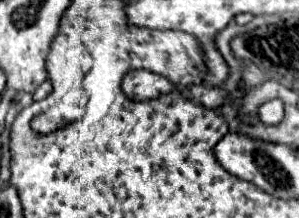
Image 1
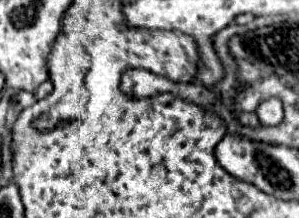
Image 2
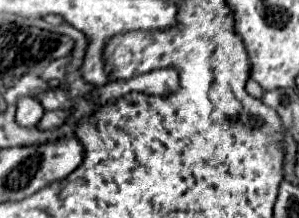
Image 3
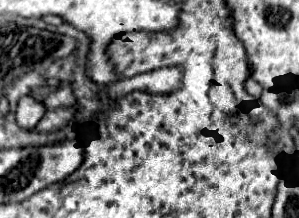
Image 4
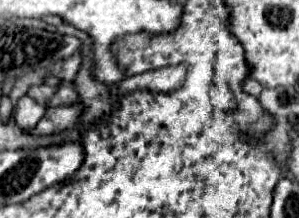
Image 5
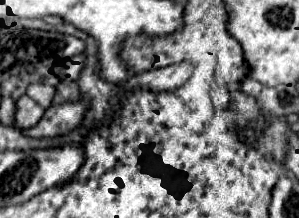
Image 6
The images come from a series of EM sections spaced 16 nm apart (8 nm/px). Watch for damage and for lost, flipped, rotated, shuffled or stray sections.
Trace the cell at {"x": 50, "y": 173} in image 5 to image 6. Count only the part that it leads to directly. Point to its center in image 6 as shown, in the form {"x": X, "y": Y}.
{"x": 13, "y": 178}

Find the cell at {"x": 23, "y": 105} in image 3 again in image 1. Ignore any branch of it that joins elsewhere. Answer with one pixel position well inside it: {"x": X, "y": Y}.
{"x": 270, "y": 112}

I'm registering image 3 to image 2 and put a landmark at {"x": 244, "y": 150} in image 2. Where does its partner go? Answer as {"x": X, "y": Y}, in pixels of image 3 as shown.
{"x": 54, "y": 150}

